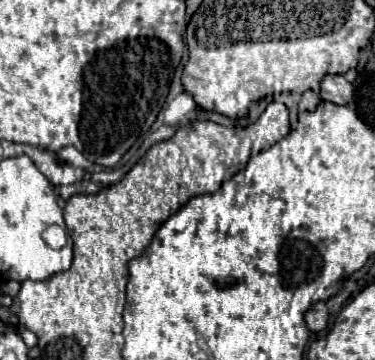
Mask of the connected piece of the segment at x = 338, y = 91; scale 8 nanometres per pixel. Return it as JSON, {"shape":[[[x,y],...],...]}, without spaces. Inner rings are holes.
{"shape":[[[325,76],[321,82],[321,100],[345,106],[353,100],[353,86],[341,76]]]}

